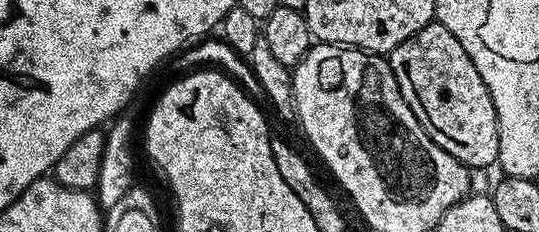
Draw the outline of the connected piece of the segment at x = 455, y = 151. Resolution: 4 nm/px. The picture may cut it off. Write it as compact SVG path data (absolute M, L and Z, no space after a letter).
M432 20L413 36L406 38L389 55L397 88L405 96L405 104L413 108L421 128L449 156L464 162L469 168L494 167L499 160L499 129L493 96L481 80L481 72L473 68L469 52L461 48L461 40L438 20Z

